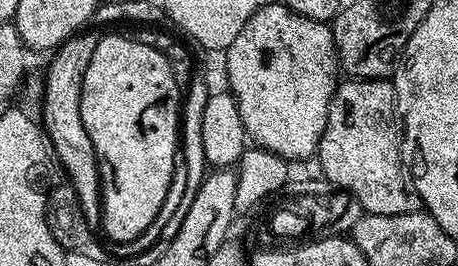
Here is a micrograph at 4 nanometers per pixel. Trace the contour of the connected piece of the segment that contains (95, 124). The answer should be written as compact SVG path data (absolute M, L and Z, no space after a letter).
M126 33L106 36L103 34L99 38L87 72L84 73L83 93L80 97L80 116L83 118L88 137L91 138L92 145L95 147L95 157L98 160L98 170L101 174L100 227L101 230L106 230L105 238L110 243L127 243L140 237L140 233L144 233L144 229L148 229L148 225L152 225L152 221L156 221L156 213L160 213L160 205L164 205L164 193L168 193L168 185L172 181L174 159L180 154L180 147L178 147L178 94L180 94L178 82L176 77L172 77L172 69L163 52L152 49L151 46L142 45L140 41L130 38Z

